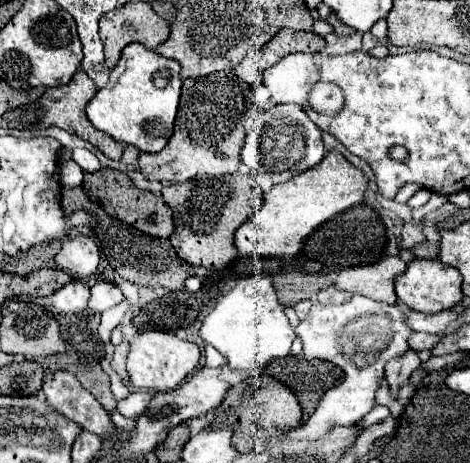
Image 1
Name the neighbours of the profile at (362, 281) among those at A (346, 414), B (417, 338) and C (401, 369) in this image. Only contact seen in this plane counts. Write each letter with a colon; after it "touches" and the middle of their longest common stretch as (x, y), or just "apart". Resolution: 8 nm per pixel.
A: touches (375, 299)
B: apart
C: apart

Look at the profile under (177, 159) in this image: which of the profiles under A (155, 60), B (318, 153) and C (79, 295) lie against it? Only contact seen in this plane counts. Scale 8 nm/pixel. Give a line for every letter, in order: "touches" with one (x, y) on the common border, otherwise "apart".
A: touches (173, 124)
B: touches (244, 127)
C: apart

